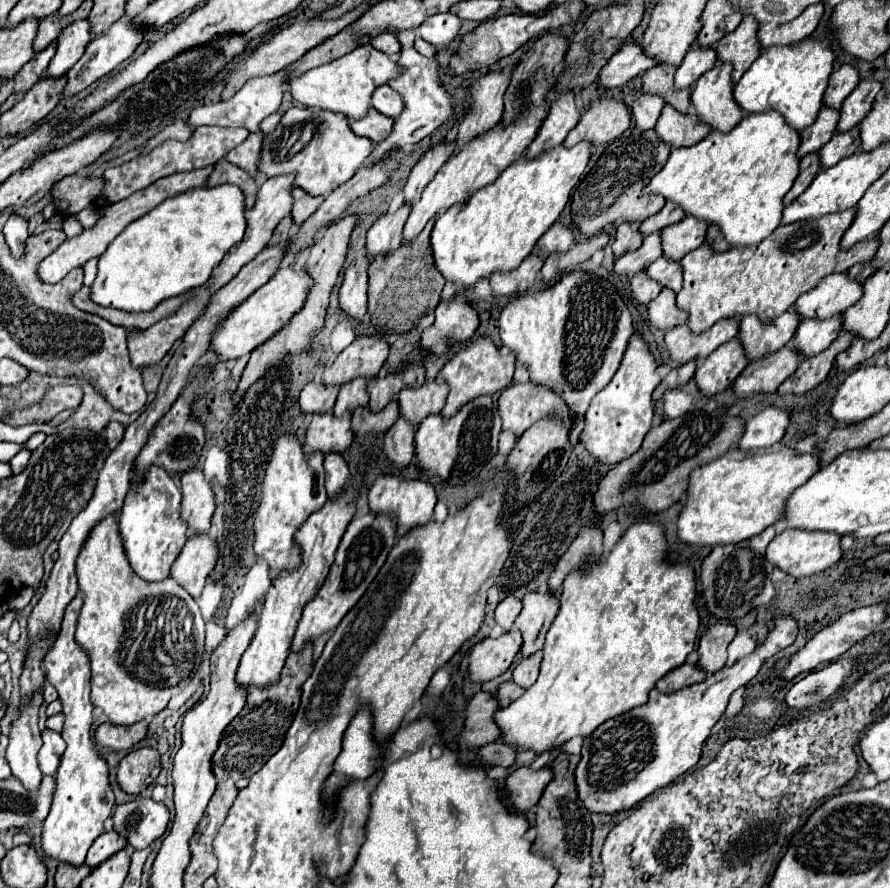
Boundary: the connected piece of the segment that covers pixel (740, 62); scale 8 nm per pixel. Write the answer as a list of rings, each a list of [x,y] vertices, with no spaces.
[[[745,17],[739,27],[725,35],[717,47],[717,63],[731,63],[731,81],[733,85],[741,79],[741,75],[751,67],[751,63],[759,57],[757,45],[757,21],[753,17]]]

